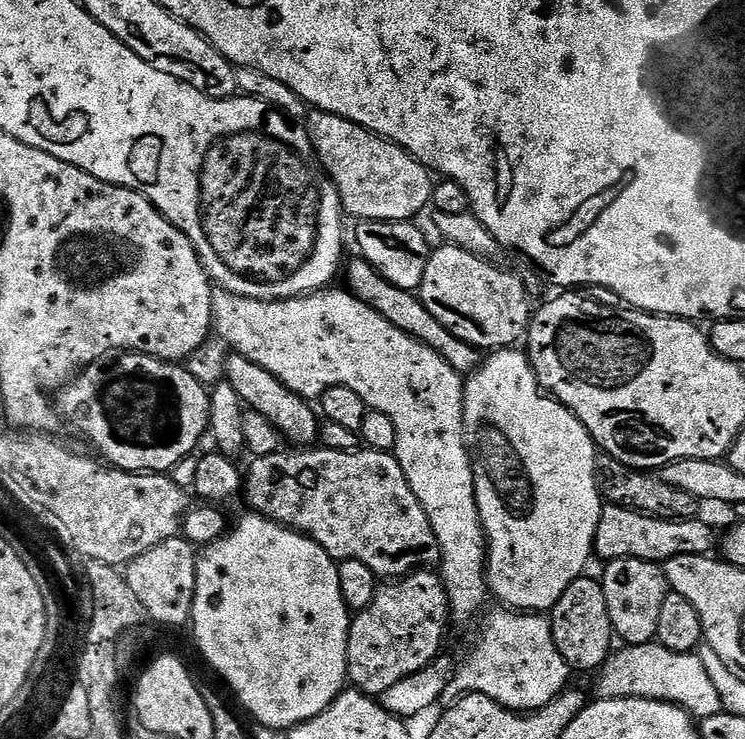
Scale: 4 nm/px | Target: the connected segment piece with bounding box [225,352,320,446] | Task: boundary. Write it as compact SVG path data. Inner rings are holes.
M229 353L226 364L225 381L234 387L241 401L251 410L260 412L271 422L281 435L296 444L308 446L317 441L319 437L320 420L313 405L303 396L294 394L293 391L276 376L266 371L264 367L250 362L246 357L236 353ZM313 408L313 410L312 410ZM316 416L317 418L316 418Z

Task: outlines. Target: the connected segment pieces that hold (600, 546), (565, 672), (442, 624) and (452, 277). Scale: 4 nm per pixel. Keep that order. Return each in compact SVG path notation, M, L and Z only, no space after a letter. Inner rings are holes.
M608 504L600 509L594 552L604 562L638 558L658 565L663 565L664 561L675 556L706 556L713 551L711 548L715 544L717 547L718 536L712 533L712 528L706 521L700 519L663 520L617 504Z
M500 610L492 612L484 620L480 628L480 637L476 645L468 652L468 657L459 661L455 676L450 686L446 686L443 703L455 704L457 699L469 692L477 692L504 708L513 712L527 714L546 707L555 696L560 695L569 687L568 679L574 676L573 669L569 668L562 654L558 654L558 646L554 642L552 621L547 615L530 612L517 612L515 610Z
M417 570L406 576L384 582L377 587L374 602L366 610L355 613L348 625L348 680L353 689L367 696L379 698L394 682L402 682L410 674L422 670L433 658L441 655L440 643L444 640L444 631L450 621L448 595L444 582L436 570Z
M445 243L444 248L437 247L428 260L426 274L422 274L422 282L418 289L420 301L462 342L470 342L481 350L499 350L510 348L525 339L530 319L530 307L528 308L528 292L524 284L512 272L499 268L499 263L491 260L483 260L481 256L470 254L461 248L455 248L450 243Z

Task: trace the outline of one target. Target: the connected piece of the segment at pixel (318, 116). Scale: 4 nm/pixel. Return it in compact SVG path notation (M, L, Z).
M329 112L307 113L306 127L312 151L330 183L340 195L343 211L357 221L417 219L416 215L432 202L434 176L405 148L375 136L362 126Z

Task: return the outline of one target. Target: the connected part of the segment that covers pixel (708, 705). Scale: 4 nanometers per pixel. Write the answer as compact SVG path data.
M659 642L650 644L630 644L613 651L603 668L599 669L596 680L596 696L601 700L661 700L667 704L677 704L679 708L696 718L713 716L724 711L718 689L710 682L706 666L696 652L675 652L666 650Z

